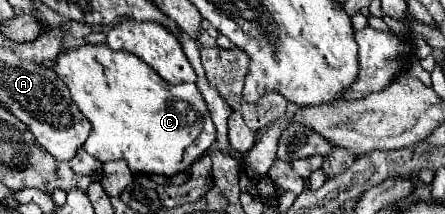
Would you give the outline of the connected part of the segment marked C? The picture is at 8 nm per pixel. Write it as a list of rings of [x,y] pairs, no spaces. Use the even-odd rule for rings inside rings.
[[[84,44],[70,52],[60,52],[54,72],[62,76],[72,92],[72,100],[78,104],[82,114],[90,120],[92,132],[84,142],[84,150],[98,158],[100,162],[108,160],[126,160],[134,174],[164,174],[174,176],[188,170],[194,160],[206,154],[206,150],[216,140],[214,124],[210,112],[206,112],[206,102],[194,84],[166,84],[158,80],[152,68],[146,68],[142,60],[130,56],[130,52],[114,52],[102,44]]]

